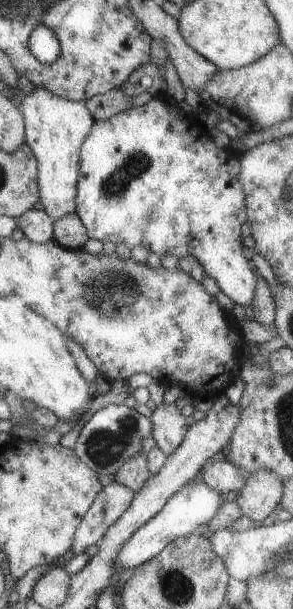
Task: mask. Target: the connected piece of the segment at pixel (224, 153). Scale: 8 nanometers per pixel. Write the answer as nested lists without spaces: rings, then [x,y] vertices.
[[[153,93],[153,98],[143,106],[133,106],[111,120],[97,120],[91,127],[89,136],[83,140],[81,145],[81,162],[79,169],[79,180],[77,181],[77,192],[75,195],[75,211],[83,221],[87,229],[89,239],[99,240],[99,242],[113,242],[114,244],[125,244],[129,250],[135,246],[143,246],[148,252],[154,252],[161,258],[164,255],[175,256],[179,261],[187,256],[193,258],[203,266],[206,276],[213,278],[220,290],[224,292],[235,304],[249,306],[252,304],[257,288],[257,278],[259,273],[256,271],[253,262],[248,260],[243,254],[243,241],[241,238],[241,226],[247,222],[247,210],[245,206],[245,192],[239,182],[241,174],[240,155],[231,148],[217,147],[209,130],[201,123],[201,118],[192,114],[187,114],[179,110],[176,102],[166,95]]]

